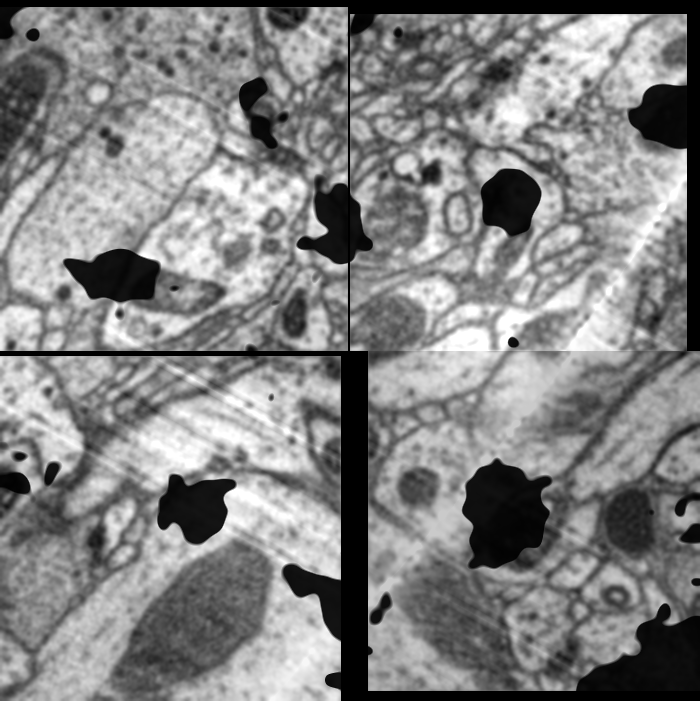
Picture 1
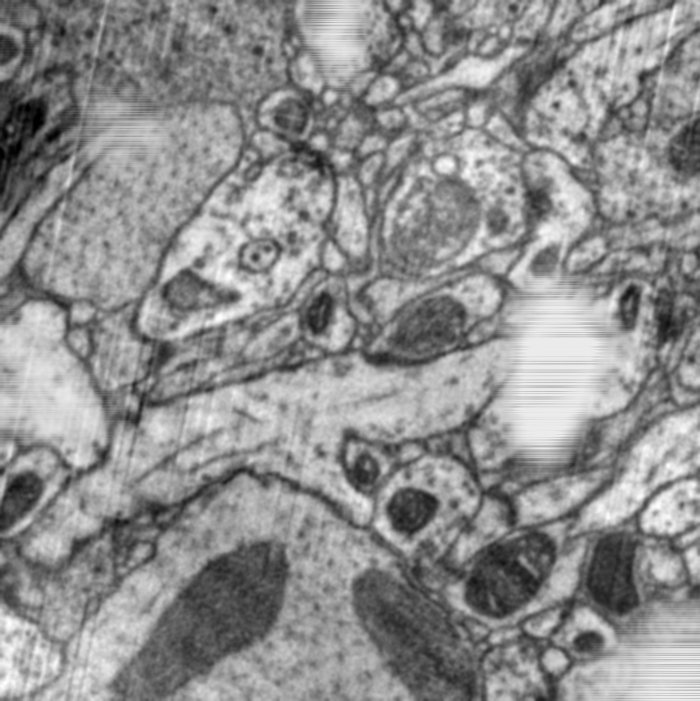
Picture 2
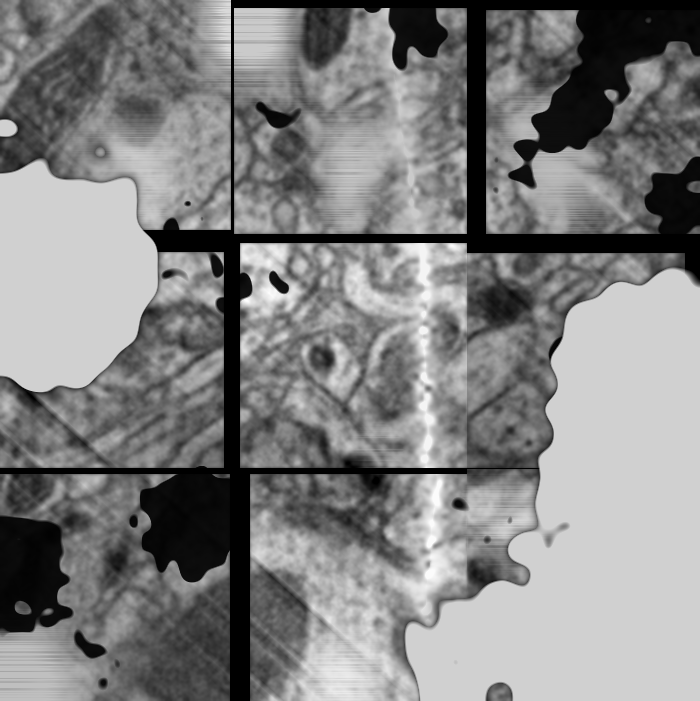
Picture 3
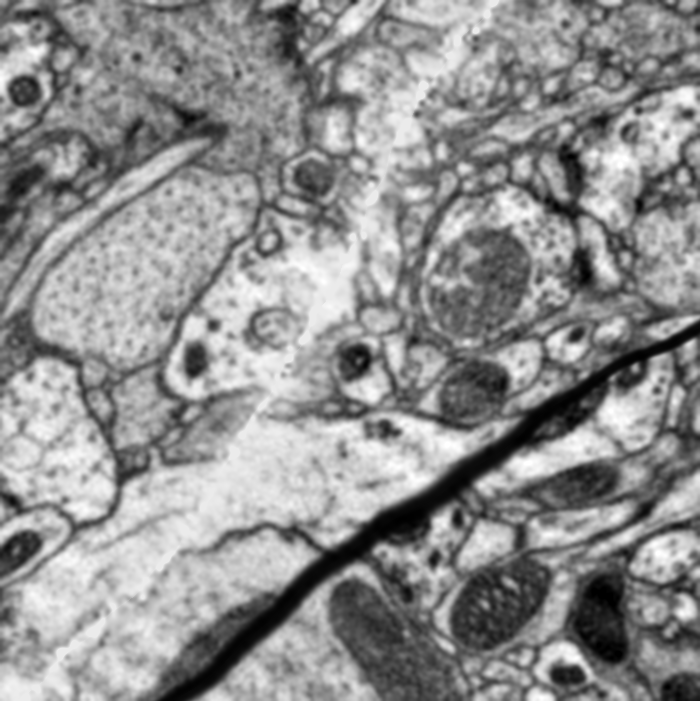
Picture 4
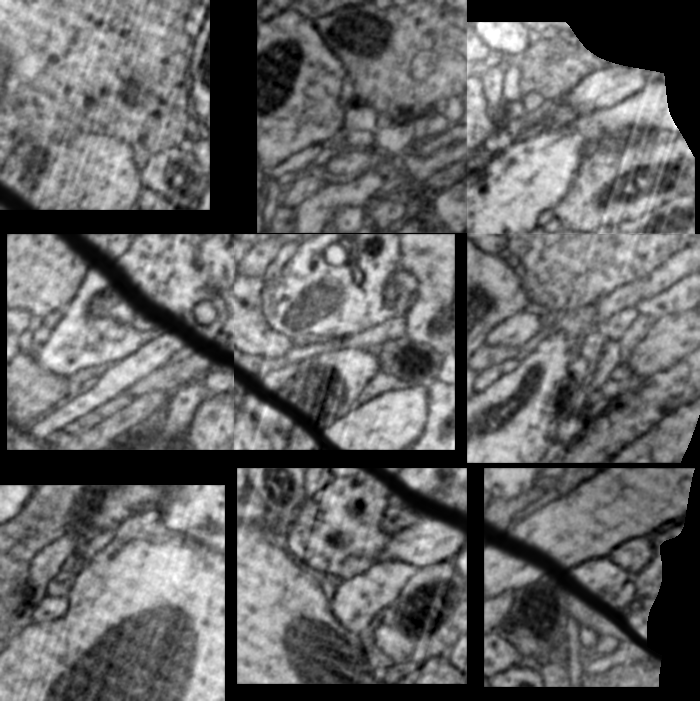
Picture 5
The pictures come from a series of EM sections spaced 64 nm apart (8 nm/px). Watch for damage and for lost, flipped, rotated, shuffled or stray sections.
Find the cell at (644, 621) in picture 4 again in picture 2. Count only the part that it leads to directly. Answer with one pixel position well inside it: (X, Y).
(664, 567)

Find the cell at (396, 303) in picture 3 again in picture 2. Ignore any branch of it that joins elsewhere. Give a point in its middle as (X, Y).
(352, 232)

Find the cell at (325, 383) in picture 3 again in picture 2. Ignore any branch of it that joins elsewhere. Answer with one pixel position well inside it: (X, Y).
(327, 323)

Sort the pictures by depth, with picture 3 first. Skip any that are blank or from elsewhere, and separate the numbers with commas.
3, 5, 1, 2, 4

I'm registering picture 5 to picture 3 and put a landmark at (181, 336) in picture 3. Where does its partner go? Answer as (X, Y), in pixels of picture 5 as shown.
(132, 318)

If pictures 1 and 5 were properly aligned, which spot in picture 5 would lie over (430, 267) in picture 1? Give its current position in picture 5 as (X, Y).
(361, 336)

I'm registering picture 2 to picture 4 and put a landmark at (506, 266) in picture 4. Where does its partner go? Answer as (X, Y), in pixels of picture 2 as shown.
(469, 201)

